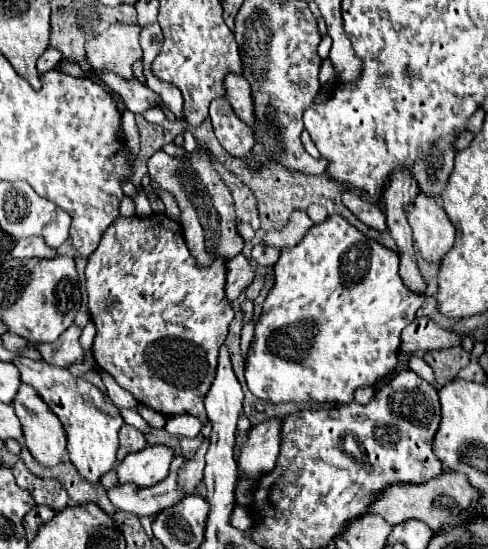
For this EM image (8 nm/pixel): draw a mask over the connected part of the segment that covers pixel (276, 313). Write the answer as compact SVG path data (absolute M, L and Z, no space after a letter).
M332 214L326 218L326 222L314 224L308 234L302 238L302 242L294 248L284 248L282 256L278 260L278 264L274 266L274 286L268 292L264 306L262 306L262 314L256 320L256 328L254 328L254 340L250 344L248 350L248 362L246 362L246 384L248 390L258 396L260 400L278 404L278 402L318 402L318 404L330 404L330 402L350 402L354 398L354 390L360 386L372 386L378 384L386 374L392 372L392 368L396 366L396 352L400 346L400 334L402 330L414 320L416 310L422 306L424 298L418 294L412 294L402 278L398 276L398 254L378 242L374 242L372 238L366 238L360 230L356 230L344 216L340 214Z

